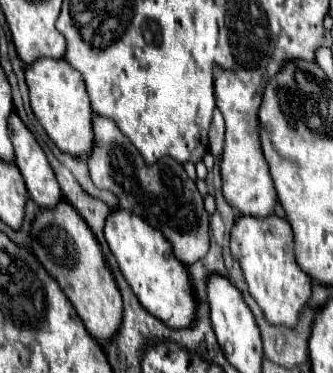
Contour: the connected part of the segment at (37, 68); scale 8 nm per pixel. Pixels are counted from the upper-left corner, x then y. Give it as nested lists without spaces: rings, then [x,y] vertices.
[[[40,57],[26,67],[26,83],[30,89],[30,103],[36,119],[46,129],[56,147],[68,155],[84,157],[92,149],[92,109],[86,95],[82,75],[66,59]]]

